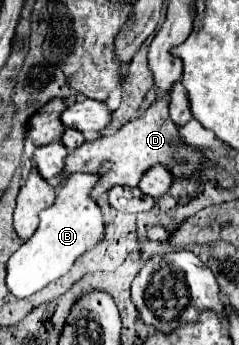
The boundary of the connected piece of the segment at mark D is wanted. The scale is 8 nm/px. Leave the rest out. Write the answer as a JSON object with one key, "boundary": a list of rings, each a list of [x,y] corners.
{"boundary":[[[157,98],[139,118],[127,122],[113,136],[103,136],[95,142],[85,142],[77,150],[73,150],[65,162],[65,176],[71,172],[95,172],[103,160],[111,160],[113,170],[97,182],[97,188],[91,192],[93,196],[101,196],[113,186],[137,186],[141,176],[157,164],[161,164],[175,178],[181,178],[181,180],[199,176],[207,166],[205,154],[199,148],[187,146],[181,140],[179,124],[175,124],[169,118],[169,100],[161,100],[161,98]]]}

